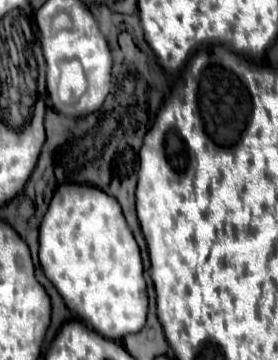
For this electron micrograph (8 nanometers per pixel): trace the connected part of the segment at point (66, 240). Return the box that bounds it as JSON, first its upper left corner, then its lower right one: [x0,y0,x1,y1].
[38,184,148,340]

